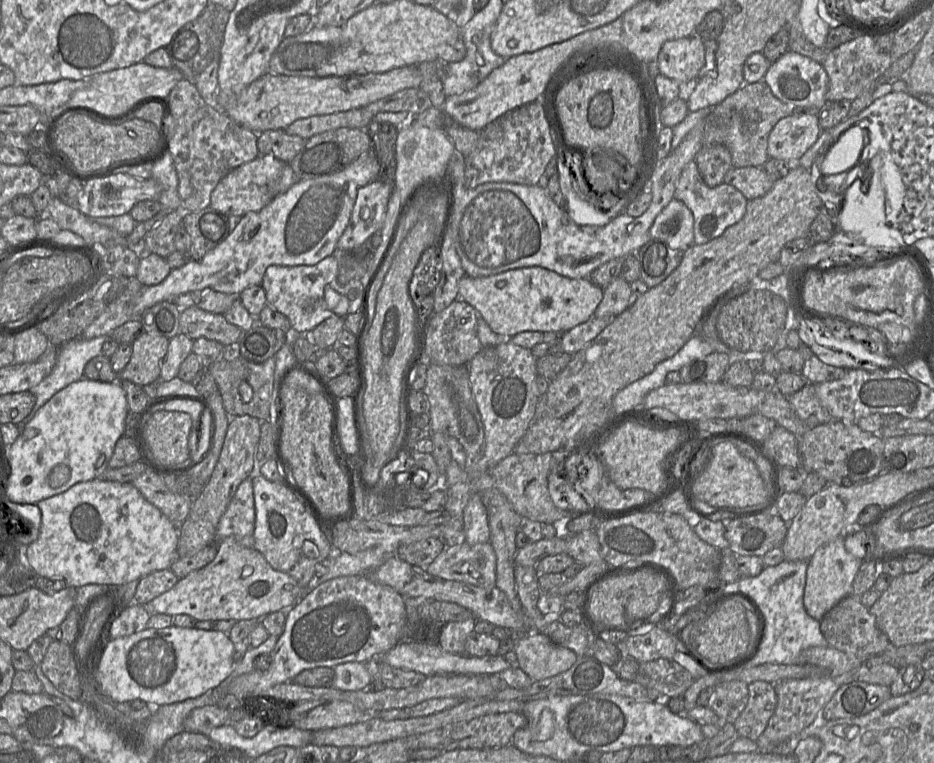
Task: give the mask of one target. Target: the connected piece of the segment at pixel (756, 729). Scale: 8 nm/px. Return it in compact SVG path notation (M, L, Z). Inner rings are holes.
M766 681L752 682L748 689L748 703L733 725L740 736L757 742L775 711L777 694L775 685Z

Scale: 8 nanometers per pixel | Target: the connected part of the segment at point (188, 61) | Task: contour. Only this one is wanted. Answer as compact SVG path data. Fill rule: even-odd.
M209 2L202 13L180 28L165 47L173 66L180 70L184 79L190 83L195 84L200 73L214 57L219 56L229 16L230 11Z

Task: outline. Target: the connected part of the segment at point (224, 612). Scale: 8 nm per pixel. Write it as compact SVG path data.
M234 538L218 541L217 555L205 567L179 579L170 590L147 603L151 613L175 616L186 614L198 621L256 619L270 613L287 611L308 593L284 572L274 570L254 548L246 548Z

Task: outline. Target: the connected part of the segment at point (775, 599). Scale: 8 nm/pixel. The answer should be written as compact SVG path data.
M787 561L765 567L755 577L741 577L736 590L751 596L765 617L765 635L756 657L746 666L762 664L806 664L803 652L811 647L829 646L820 631L820 622L810 617L803 604L808 561Z

